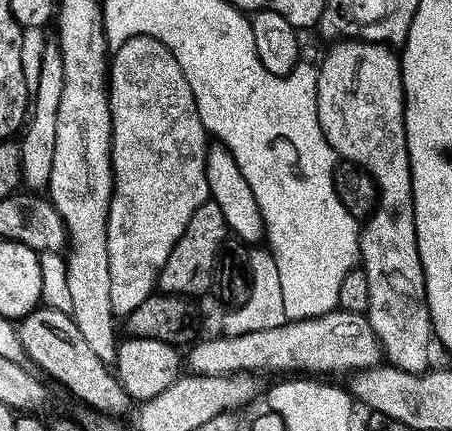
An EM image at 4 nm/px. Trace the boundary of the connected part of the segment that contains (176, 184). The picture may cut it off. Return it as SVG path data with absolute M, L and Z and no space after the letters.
M132 36L120 45L111 56L108 81L113 173L107 219L110 299L113 314L127 317L153 294L166 259L189 225L194 211L211 196L205 171L205 155L210 141L181 65L156 37Z

